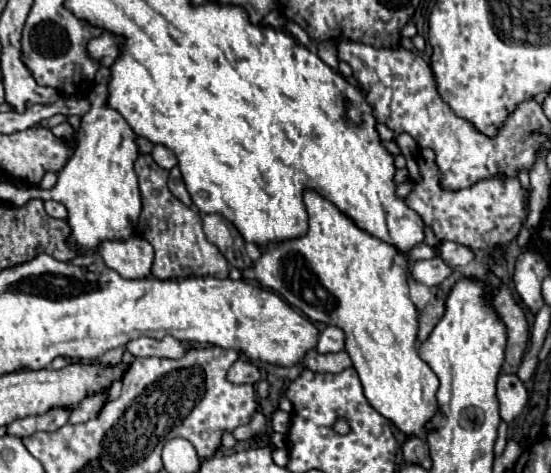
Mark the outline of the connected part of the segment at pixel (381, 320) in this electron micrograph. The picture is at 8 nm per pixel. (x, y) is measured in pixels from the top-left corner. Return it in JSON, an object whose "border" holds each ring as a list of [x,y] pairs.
{"border":[[[305,190],[303,202],[309,214],[307,234],[295,240],[267,244],[261,250],[261,258],[255,260],[253,266],[245,270],[245,276],[281,294],[291,306],[299,308],[309,320],[339,326],[347,336],[345,350],[349,352],[353,368],[357,370],[363,382],[369,404],[385,418],[389,418],[407,436],[425,434],[427,432],[425,422],[437,412],[435,392],[439,388],[439,380],[435,372],[417,354],[419,312],[409,298],[407,282],[409,282],[409,264],[413,260],[433,258],[435,256],[433,246],[421,244],[409,252],[399,252],[399,248],[361,230],[347,214],[343,214],[333,202],[329,202],[315,190]]]}

